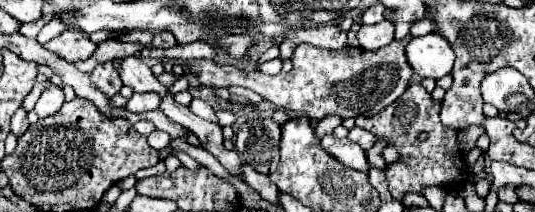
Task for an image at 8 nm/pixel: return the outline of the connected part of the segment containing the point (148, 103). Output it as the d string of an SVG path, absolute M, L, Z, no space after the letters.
M147 92L147 94L133 94L131 100L127 102L127 110L129 112L149 112L149 110L155 110L159 108L161 104L161 96L155 94L155 92Z

